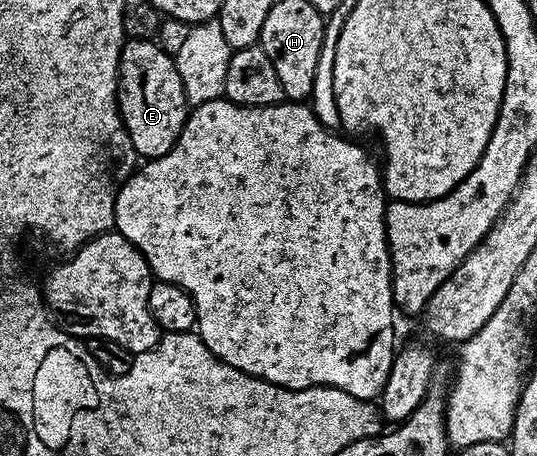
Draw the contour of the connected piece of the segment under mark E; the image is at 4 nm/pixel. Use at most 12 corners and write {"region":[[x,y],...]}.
{"region":[[128,40],[119,115],[136,154],[165,155],[189,106],[175,58]]}

